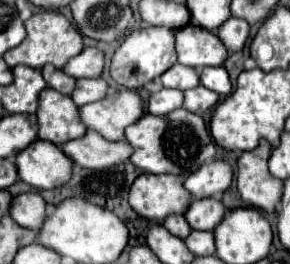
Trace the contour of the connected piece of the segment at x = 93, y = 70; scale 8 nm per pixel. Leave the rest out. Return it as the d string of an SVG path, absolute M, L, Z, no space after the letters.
M86 47L80 55L72 57L64 65L62 71L74 79L78 79L78 77L100 77L102 67L104 67L104 53L96 47Z

